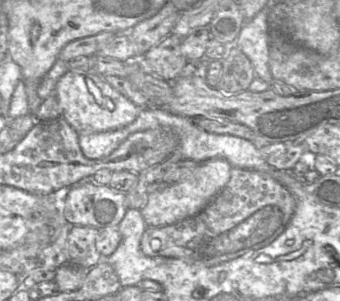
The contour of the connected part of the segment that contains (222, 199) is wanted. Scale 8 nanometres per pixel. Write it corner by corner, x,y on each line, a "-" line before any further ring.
232,167
228,183
202,211
174,224
147,227
140,249
148,257
179,258
212,267
272,243
287,228
295,208
290,190
269,173

